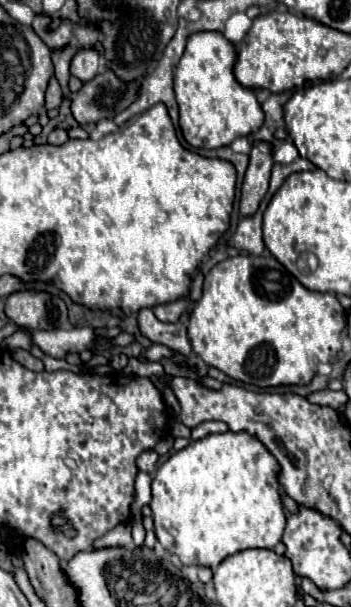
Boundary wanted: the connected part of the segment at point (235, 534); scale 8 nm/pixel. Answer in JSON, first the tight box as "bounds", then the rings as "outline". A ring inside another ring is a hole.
{"bounds":[149,432,285,568],"outline":[[[247,432],[209,434],[197,442],[191,442],[187,448],[171,454],[155,472],[151,484],[153,500],[149,506],[153,512],[157,540],[185,566],[207,568],[217,568],[227,556],[249,548],[273,550],[285,530],[285,512],[279,496],[277,468],[277,460],[259,440]]]}

